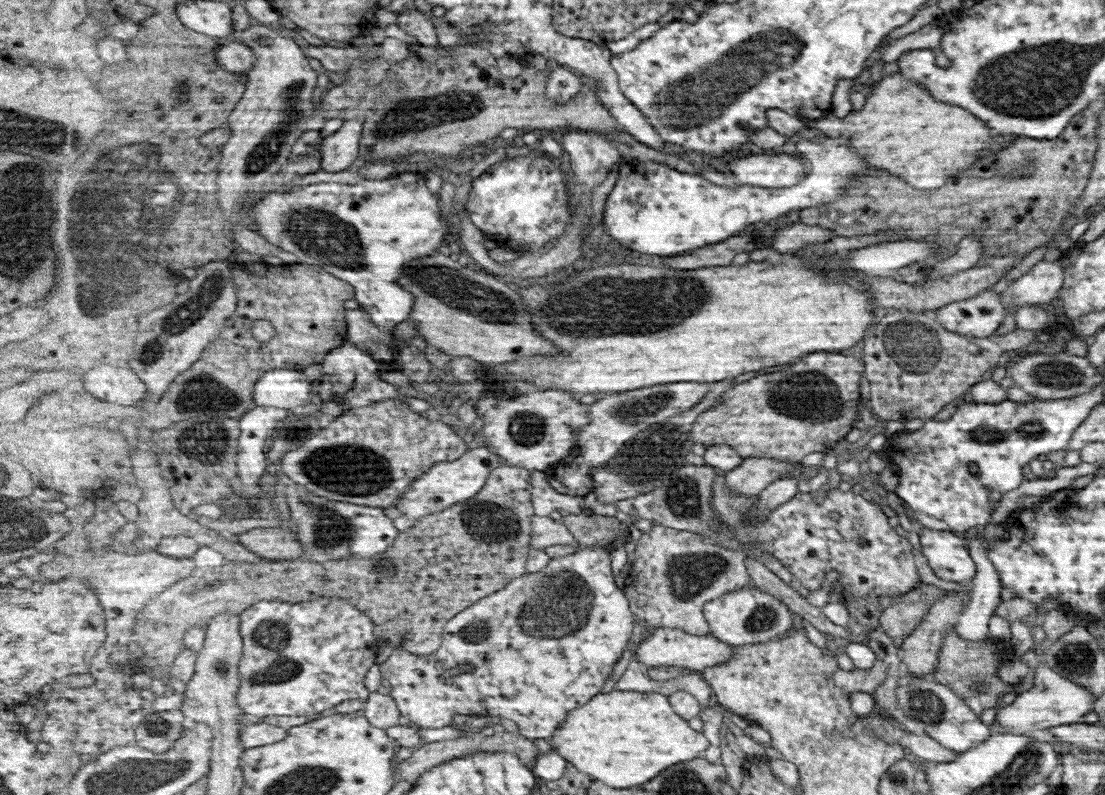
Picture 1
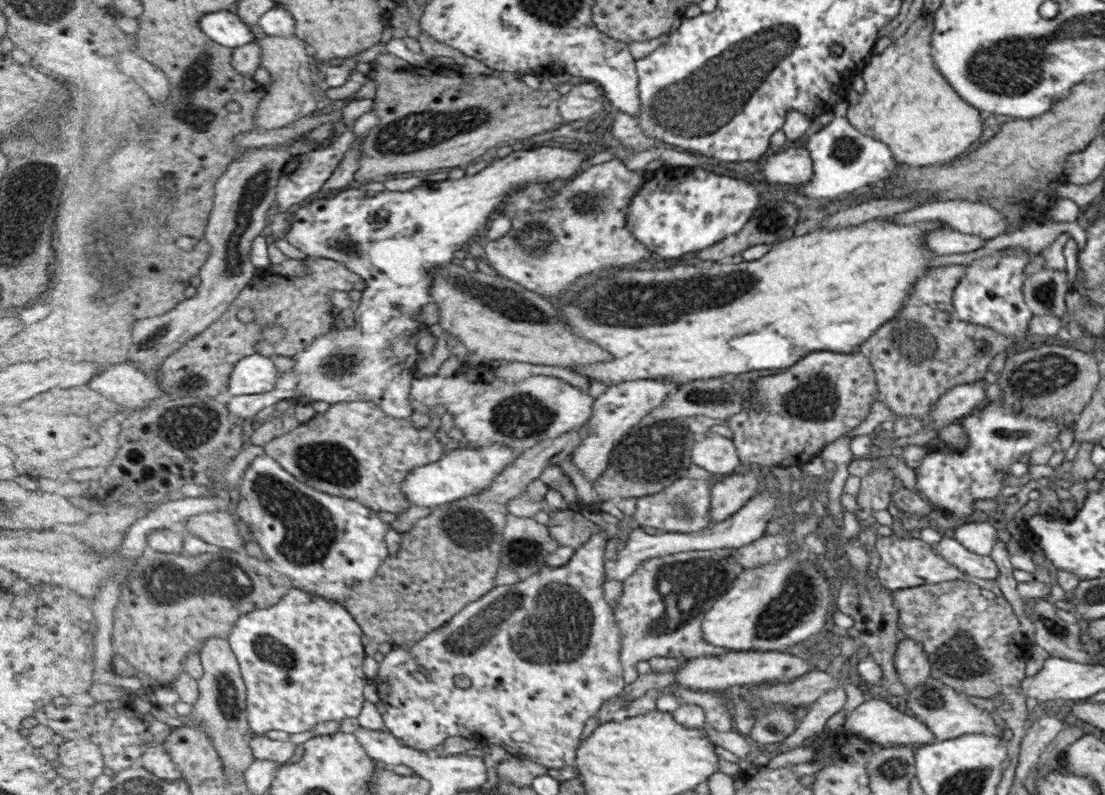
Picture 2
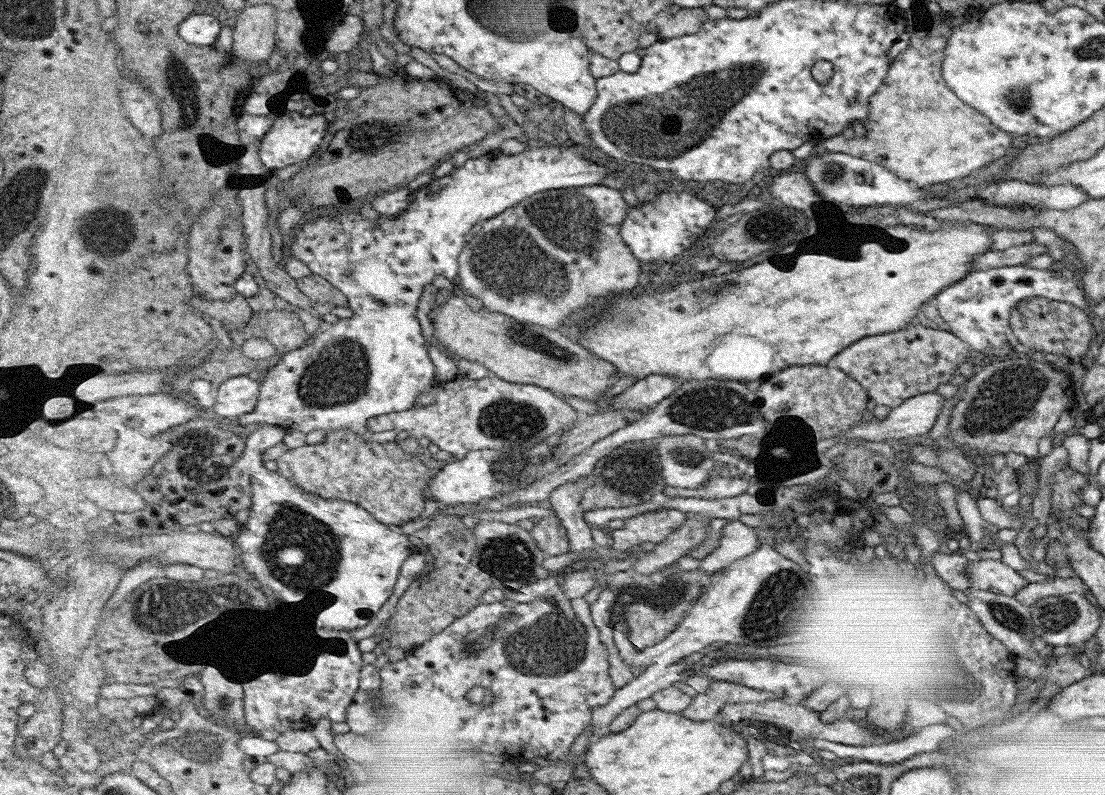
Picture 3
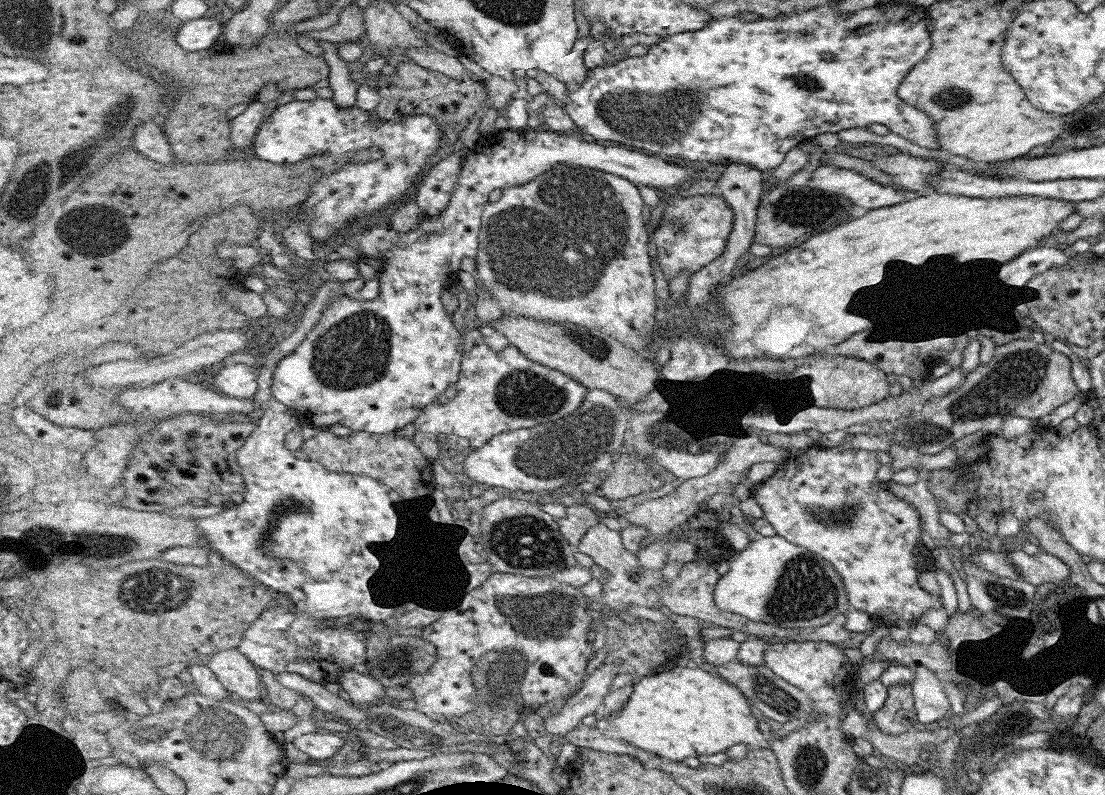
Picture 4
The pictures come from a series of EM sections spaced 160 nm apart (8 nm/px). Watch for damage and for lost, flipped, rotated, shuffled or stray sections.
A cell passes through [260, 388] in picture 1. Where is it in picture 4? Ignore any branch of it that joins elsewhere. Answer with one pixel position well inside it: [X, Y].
[241, 381]

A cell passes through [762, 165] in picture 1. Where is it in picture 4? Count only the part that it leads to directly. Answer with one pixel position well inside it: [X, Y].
[865, 193]

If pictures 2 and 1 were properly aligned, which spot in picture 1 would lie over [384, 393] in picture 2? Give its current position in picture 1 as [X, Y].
[393, 402]

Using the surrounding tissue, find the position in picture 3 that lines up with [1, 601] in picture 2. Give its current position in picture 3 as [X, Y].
[11, 620]

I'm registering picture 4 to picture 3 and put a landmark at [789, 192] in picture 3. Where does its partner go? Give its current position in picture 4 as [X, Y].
[807, 182]

